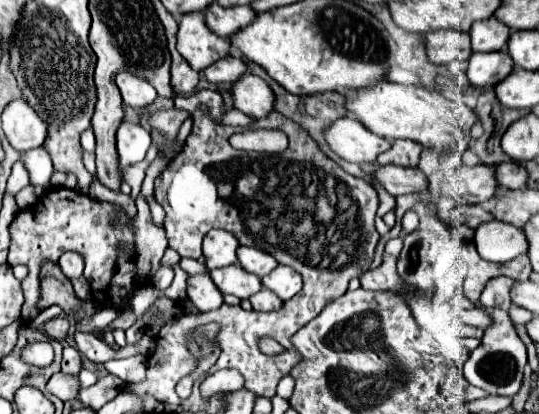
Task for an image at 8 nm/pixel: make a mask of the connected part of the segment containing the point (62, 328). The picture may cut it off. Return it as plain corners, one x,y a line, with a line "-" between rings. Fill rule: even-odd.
64,316
52,318
50,322
46,322
44,332
46,332
50,338
54,338
54,340
64,340
66,334
68,334
68,318
64,318

